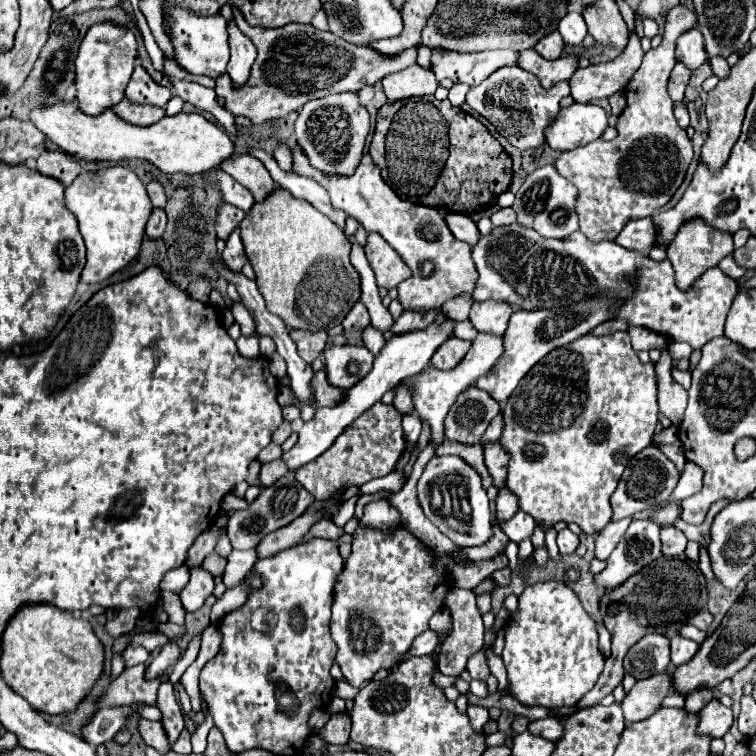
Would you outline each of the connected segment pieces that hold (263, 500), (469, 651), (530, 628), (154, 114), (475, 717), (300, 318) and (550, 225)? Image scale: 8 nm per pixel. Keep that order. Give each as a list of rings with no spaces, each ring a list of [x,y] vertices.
[[[288,474],[288,476],[280,478],[276,484],[264,488],[260,492],[260,496],[246,510],[234,512],[230,516],[230,522],[228,522],[226,530],[228,530],[228,538],[230,538],[232,548],[236,548],[236,550],[252,550],[252,548],[256,548],[266,534],[288,526],[292,520],[296,520],[300,514],[304,514],[306,508],[312,502],[314,502],[314,498],[302,488],[302,484],[298,484],[294,474]]]
[[[452,588],[446,596],[446,608],[454,618],[454,628],[448,636],[448,642],[442,644],[440,650],[440,664],[438,670],[446,676],[460,676],[466,668],[468,658],[478,652],[484,644],[484,624],[482,624],[482,616],[478,612],[476,606],[476,594],[472,590],[460,590],[460,588]]]
[[[538,582],[518,596],[518,610],[504,632],[502,660],[508,672],[508,694],[524,706],[574,706],[602,674],[598,630],[574,590],[562,582]]]
[[[126,98],[120,102],[120,104],[116,104],[114,108],[112,108],[118,116],[122,116],[122,120],[128,120],[130,124],[140,124],[140,126],[150,126],[150,124],[154,124],[154,122],[158,122],[162,116],[166,116],[166,112],[164,112],[164,108],[158,108],[158,106],[148,106],[148,104],[132,104],[132,102],[128,102]]]
[[[468,702],[468,716],[470,716],[470,722],[472,726],[476,726],[478,732],[482,732],[482,726],[488,722],[488,710],[484,706],[478,706],[478,704],[470,704]]]
[[[276,188],[264,204],[256,202],[240,222],[240,238],[256,272],[256,284],[268,310],[280,316],[288,328],[302,328],[310,332],[328,330],[330,326],[340,324],[352,304],[360,298],[360,278],[350,264],[350,242],[344,232],[310,202],[294,198],[288,190]]]
[[[546,164],[542,168],[536,168],[526,178],[526,182],[516,192],[516,202],[514,202],[512,208],[516,210],[520,224],[534,228],[544,238],[566,238],[566,236],[570,236],[572,232],[578,230],[578,216],[576,216],[574,206],[576,206],[574,184],[564,180],[556,172],[556,166]]]

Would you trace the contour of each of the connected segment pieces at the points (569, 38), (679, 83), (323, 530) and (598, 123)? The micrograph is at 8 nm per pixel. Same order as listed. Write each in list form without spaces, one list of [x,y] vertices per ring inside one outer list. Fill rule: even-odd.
[[[568,12],[558,24],[558,32],[562,34],[566,44],[574,44],[574,46],[580,44],[586,36],[586,24],[580,12]]]
[[[680,62],[674,66],[674,70],[670,74],[670,80],[668,80],[668,94],[674,102],[684,100],[684,90],[686,90],[686,84],[688,84],[690,76],[692,76],[692,70],[682,66]]]
[[[322,518],[322,520],[318,520],[318,522],[310,528],[308,536],[306,536],[302,542],[308,542],[308,540],[312,540],[312,538],[328,538],[328,540],[336,540],[336,538],[342,536],[342,534],[344,534],[344,530],[338,528],[338,526],[334,526],[334,522],[332,522],[330,518]]]
[[[572,104],[562,108],[556,120],[544,132],[546,144],[552,150],[566,152],[586,146],[602,136],[608,126],[608,114],[596,104]]]

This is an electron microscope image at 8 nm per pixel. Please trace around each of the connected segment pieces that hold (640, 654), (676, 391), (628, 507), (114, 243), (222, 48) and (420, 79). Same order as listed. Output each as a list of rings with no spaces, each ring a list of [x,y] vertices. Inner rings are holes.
[[[650,634],[640,638],[638,644],[634,644],[624,656],[624,668],[636,680],[666,672],[668,666],[670,666],[670,640],[662,634]]]
[[[664,348],[660,352],[662,352],[662,356],[656,362],[656,374],[658,374],[658,408],[678,428],[680,420],[684,416],[684,410],[686,410],[686,390],[670,374],[672,358],[670,358],[668,350]]]
[[[654,446],[644,448],[640,454],[636,454],[628,462],[628,466],[626,466],[626,470],[618,482],[616,492],[610,496],[612,520],[622,520],[622,518],[634,516],[640,510],[652,506],[656,502],[666,500],[672,494],[672,490],[676,488],[678,480],[680,480],[680,474],[678,474],[676,466],[658,448],[654,448]]]
[[[110,166],[96,172],[82,172],[64,192],[64,204],[78,220],[86,244],[86,268],[82,282],[104,282],[122,270],[138,252],[144,238],[144,226],[152,214],[152,202],[140,178],[122,166]]]
[[[172,8],[170,10],[174,18],[174,28],[172,28],[172,44],[176,50],[176,58],[180,66],[190,72],[190,74],[204,74],[210,78],[218,78],[224,74],[228,58],[230,58],[230,48],[228,48],[228,34],[226,34],[226,20],[216,14],[216,16],[198,16],[186,8]]]
[[[414,64],[396,74],[386,76],[382,80],[382,86],[384,86],[388,102],[396,102],[396,100],[412,98],[412,96],[434,94],[434,90],[438,88],[438,82],[432,76],[432,72]]]

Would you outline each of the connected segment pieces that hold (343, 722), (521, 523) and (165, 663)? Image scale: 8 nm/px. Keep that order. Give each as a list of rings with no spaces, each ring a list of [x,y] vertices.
[[[334,714],[330,716],[330,720],[326,722],[326,726],[322,726],[318,730],[318,736],[326,742],[326,744],[346,744],[350,738],[350,720],[348,714]]]
[[[518,510],[510,520],[504,520],[504,522],[500,524],[502,532],[504,532],[512,542],[520,542],[520,540],[524,540],[524,538],[530,538],[532,532],[534,532],[534,526],[536,526],[534,518],[528,516],[526,512],[522,512],[522,510]]]
[[[168,642],[168,644],[160,650],[160,654],[152,660],[152,664],[150,664],[148,672],[146,672],[146,678],[148,678],[148,680],[158,678],[158,676],[162,678],[162,674],[164,674],[168,668],[172,668],[178,658],[180,658],[180,648],[178,648],[176,644],[172,644],[172,642]]]

